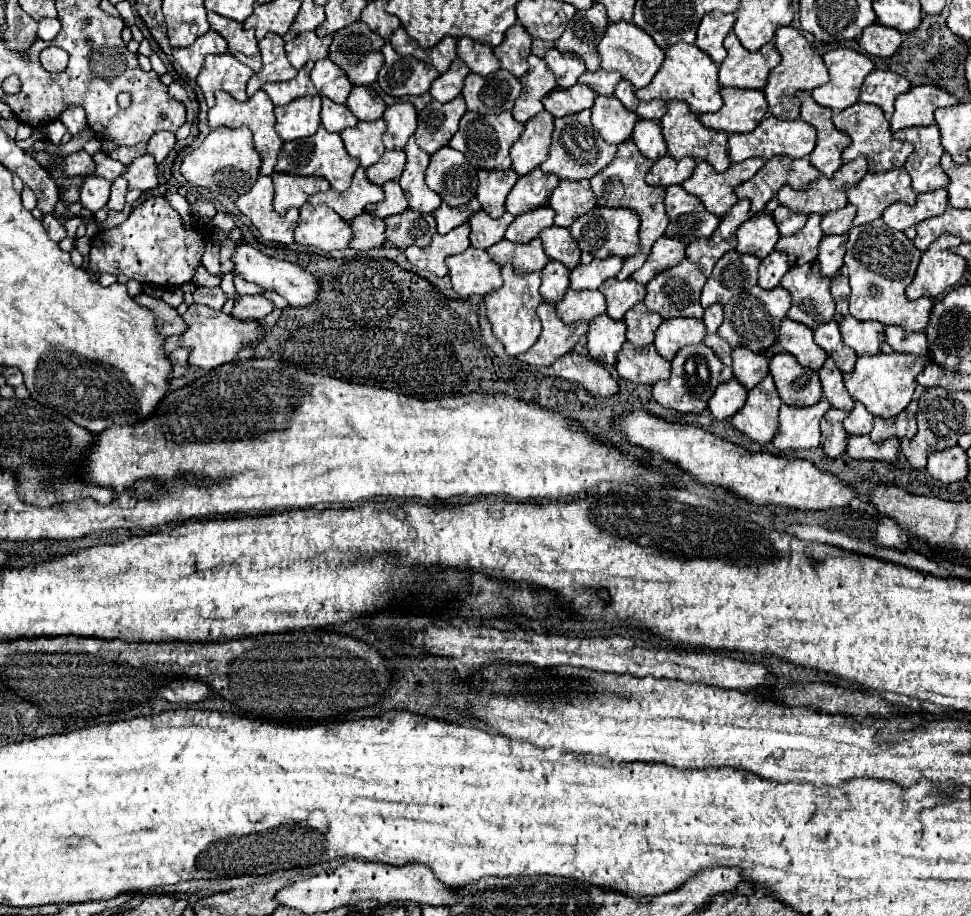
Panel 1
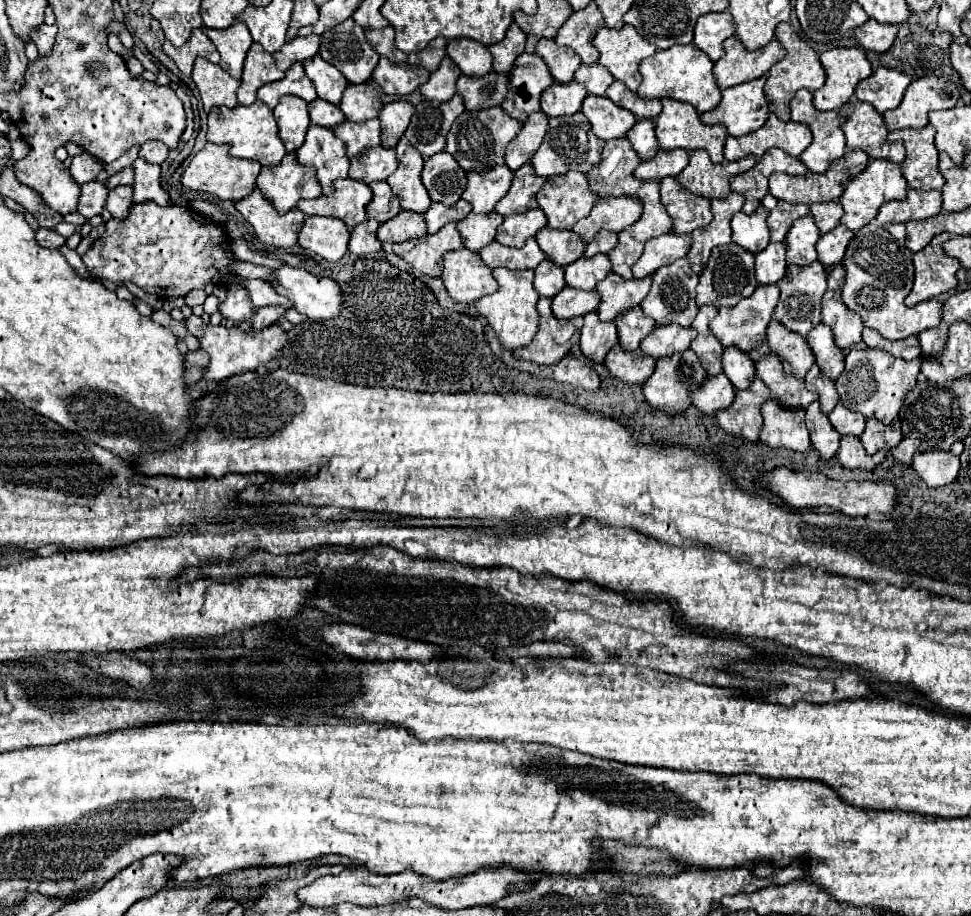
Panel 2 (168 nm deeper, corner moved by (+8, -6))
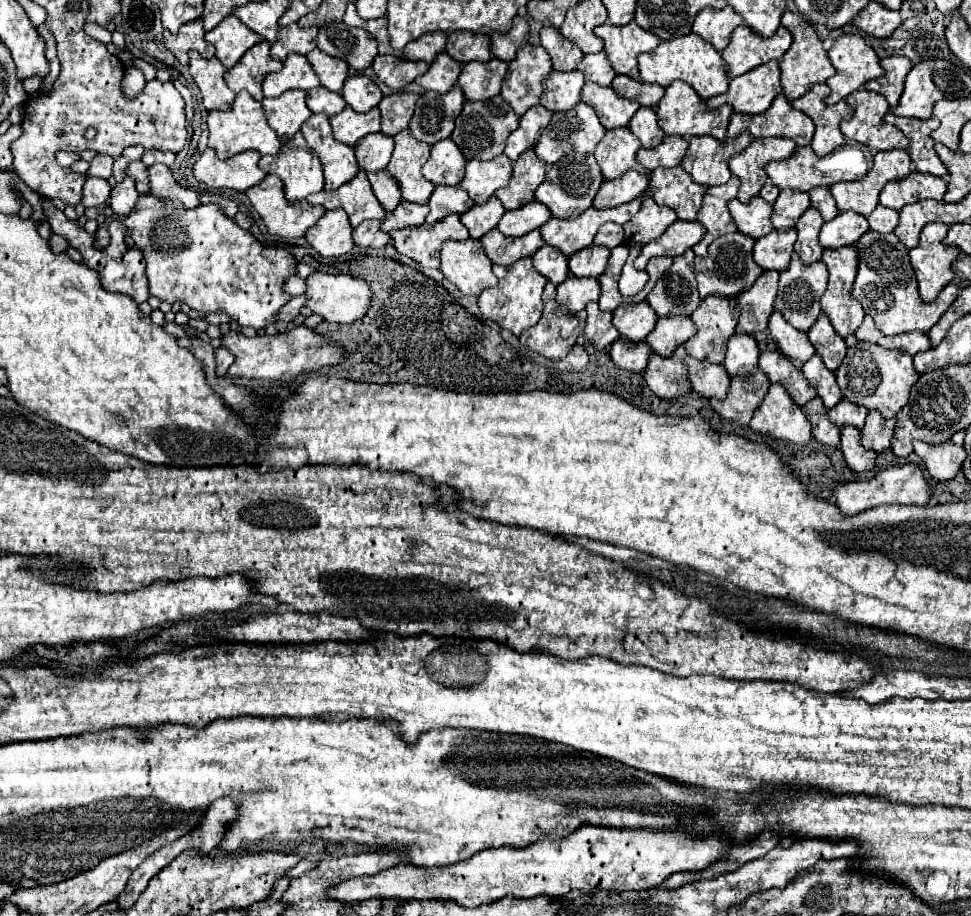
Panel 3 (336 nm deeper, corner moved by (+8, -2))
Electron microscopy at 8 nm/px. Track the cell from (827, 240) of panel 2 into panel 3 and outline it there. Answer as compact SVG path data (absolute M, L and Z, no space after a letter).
M839 212L831 222L825 222L819 234L821 248L843 248L855 244L869 230L867 220L855 212Z

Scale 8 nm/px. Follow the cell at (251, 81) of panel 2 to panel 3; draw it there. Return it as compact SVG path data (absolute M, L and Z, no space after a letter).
M263 40L255 44L241 60L239 66L233 66L225 72L227 86L239 94L241 90L247 90L255 100L263 100L261 94L261 82L267 74L279 72L283 68L283 62L273 60L269 56L269 44Z

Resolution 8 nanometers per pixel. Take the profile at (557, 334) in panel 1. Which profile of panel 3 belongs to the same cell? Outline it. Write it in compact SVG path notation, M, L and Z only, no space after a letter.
M547 282L543 290L543 302L545 306L541 320L519 336L519 344L549 360L561 360L569 354L575 340L583 332L587 314L585 310L571 314L569 310L557 306L555 286L551 282Z

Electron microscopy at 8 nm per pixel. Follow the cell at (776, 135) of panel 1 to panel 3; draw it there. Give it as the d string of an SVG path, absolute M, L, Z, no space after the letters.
M779 94L771 108L763 114L747 116L747 114L733 114L727 136L737 138L743 132L749 132L753 138L769 138L769 136L781 136L791 138L797 142L797 146L809 146L815 126L811 118L803 112L797 112L785 98Z

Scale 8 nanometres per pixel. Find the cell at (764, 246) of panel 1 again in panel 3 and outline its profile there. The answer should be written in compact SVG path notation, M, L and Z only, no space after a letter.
M755 196L753 202L749 202L749 204L741 204L739 200L729 202L729 212L731 212L731 218L733 218L737 230L753 240L773 232L773 226L769 220L771 210L773 210L773 206L769 202L765 202L761 196Z

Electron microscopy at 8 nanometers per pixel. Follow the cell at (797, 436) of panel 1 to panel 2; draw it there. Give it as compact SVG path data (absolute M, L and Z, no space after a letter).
M767 400L761 408L763 428L759 440L771 448L787 448L795 452L805 452L809 442L809 432L805 428L805 410L791 410L775 400Z

